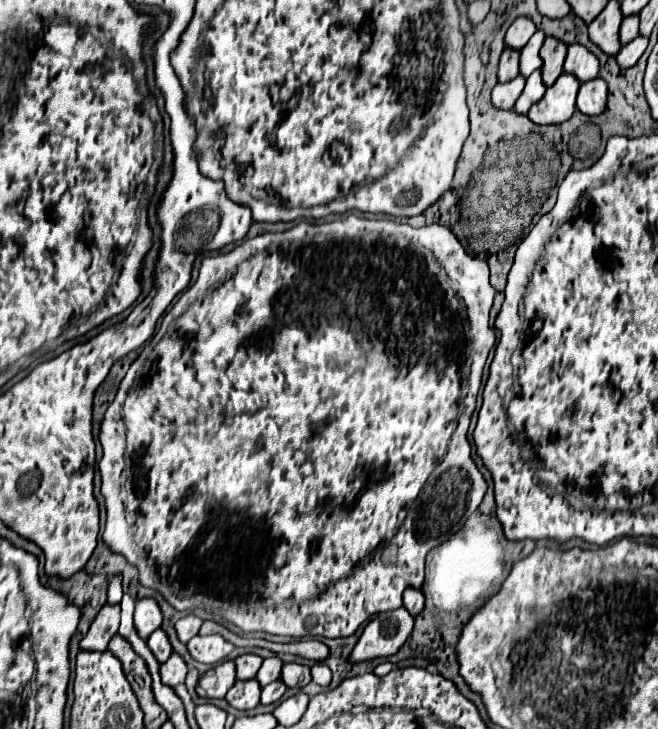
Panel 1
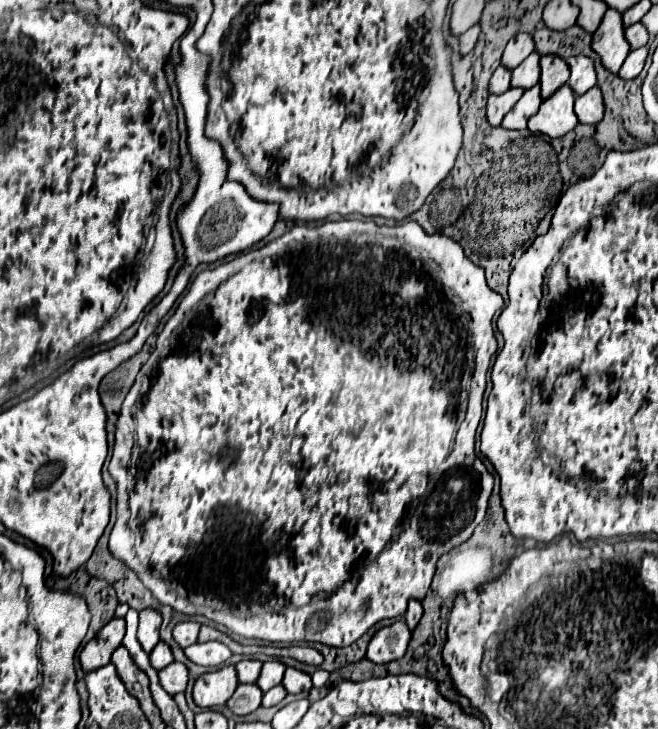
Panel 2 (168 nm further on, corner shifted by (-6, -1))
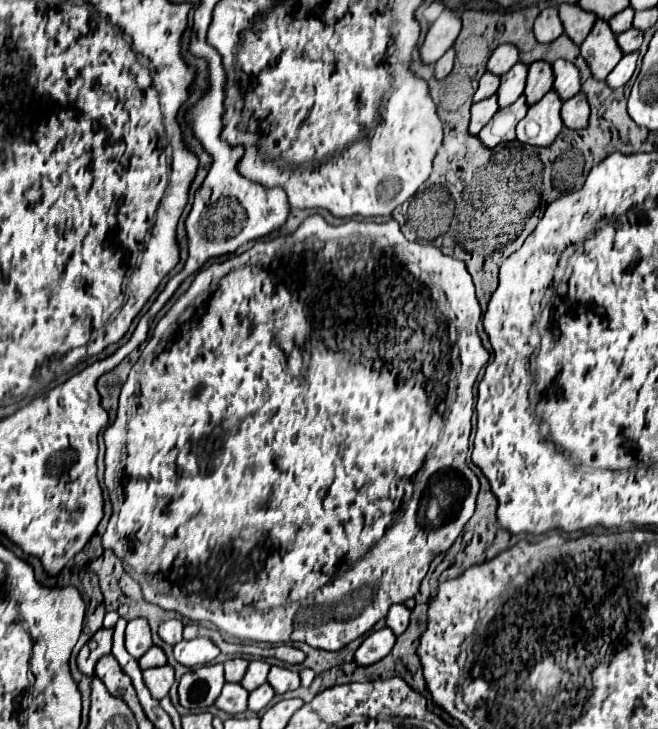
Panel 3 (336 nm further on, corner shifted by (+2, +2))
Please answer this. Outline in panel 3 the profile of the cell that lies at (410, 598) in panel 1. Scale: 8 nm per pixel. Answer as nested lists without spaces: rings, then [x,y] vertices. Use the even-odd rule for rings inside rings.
[[[392,605],[388,617],[386,617],[386,625],[396,633],[404,633],[404,629],[408,627],[410,621],[410,609],[406,605]]]

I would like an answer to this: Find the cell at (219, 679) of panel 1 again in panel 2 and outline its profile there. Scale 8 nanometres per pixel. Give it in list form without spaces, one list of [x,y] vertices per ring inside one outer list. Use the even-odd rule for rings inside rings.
[[[224,666],[214,672],[202,674],[194,682],[194,702],[200,708],[212,708],[226,704],[238,686],[238,676],[234,666]]]

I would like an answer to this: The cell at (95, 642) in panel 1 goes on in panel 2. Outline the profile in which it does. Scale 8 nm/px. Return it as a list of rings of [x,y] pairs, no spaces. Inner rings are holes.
[[[122,618],[110,620],[94,640],[90,640],[80,652],[80,662],[84,672],[92,672],[110,662],[112,652],[122,644],[126,632],[126,622]]]

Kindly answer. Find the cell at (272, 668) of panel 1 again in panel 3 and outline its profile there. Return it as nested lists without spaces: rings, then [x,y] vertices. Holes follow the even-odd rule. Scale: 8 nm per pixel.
[[[252,661],[244,679],[242,679],[242,687],[246,691],[254,691],[256,687],[264,685],[268,679],[268,671],[270,671],[270,663],[266,661]]]

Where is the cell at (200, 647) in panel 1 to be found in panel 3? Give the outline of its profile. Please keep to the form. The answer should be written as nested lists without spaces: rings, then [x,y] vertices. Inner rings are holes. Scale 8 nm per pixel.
[[[192,639],[180,641],[174,645],[174,657],[178,663],[186,667],[206,665],[220,655],[220,649],[210,639]]]

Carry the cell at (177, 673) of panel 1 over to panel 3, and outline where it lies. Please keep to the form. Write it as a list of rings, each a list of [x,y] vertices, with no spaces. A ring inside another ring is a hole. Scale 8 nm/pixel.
[[[170,665],[146,669],[144,671],[144,683],[148,685],[154,699],[162,699],[168,695],[168,691],[174,683],[174,669]]]

